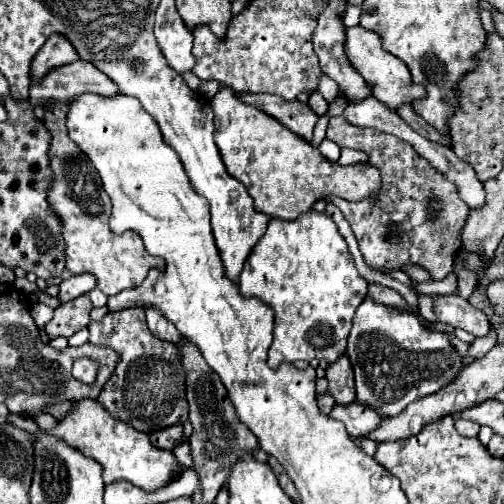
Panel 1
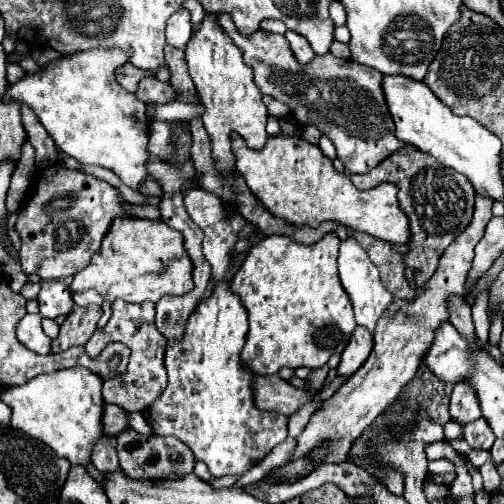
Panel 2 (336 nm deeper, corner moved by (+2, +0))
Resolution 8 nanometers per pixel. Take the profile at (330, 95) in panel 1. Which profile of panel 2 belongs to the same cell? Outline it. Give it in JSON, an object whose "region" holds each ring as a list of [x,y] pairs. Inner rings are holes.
{"region":[[[287,30],[287,32],[285,32],[285,38],[289,40],[289,46],[291,46],[291,50],[293,50],[293,56],[295,56],[295,60],[297,60],[301,66],[307,66],[307,64],[315,58],[309,42],[307,42],[301,34]]]}

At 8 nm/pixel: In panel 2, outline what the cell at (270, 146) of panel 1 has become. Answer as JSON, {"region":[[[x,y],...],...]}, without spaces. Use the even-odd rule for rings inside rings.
{"region":[[[233,134],[231,142],[237,172],[245,178],[251,192],[273,216],[309,226],[317,226],[325,220],[337,220],[353,230],[387,242],[405,244],[409,240],[409,222],[399,210],[395,184],[385,182],[367,192],[357,190],[345,174],[333,168],[331,160],[323,156],[319,146],[303,138],[285,134],[267,136],[267,142],[261,150],[247,148],[239,134]]]}

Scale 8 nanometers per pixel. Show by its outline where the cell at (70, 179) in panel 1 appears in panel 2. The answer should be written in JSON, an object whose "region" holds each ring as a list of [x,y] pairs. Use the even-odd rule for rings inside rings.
{"region":[[[115,218],[101,242],[101,250],[93,254],[91,262],[75,274],[71,282],[73,292],[83,292],[83,290],[97,290],[107,302],[113,302],[117,298],[125,302],[157,302],[159,298],[167,294],[185,294],[193,288],[191,280],[191,258],[183,248],[183,236],[169,228],[165,222],[159,224],[159,220],[143,220],[143,218]]]}

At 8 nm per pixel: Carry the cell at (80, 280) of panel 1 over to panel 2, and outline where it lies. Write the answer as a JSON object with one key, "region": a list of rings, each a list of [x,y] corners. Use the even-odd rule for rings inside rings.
{"region":[[[61,280],[43,282],[37,300],[39,300],[39,312],[41,312],[43,318],[67,316],[73,310],[73,304],[75,304],[69,286]]]}

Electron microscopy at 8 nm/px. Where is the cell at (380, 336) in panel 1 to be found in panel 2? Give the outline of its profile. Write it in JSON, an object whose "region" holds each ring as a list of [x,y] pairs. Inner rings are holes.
{"region":[[[349,238],[347,242],[341,242],[341,252],[339,252],[339,276],[341,276],[341,284],[345,288],[345,292],[351,298],[353,310],[355,310],[355,320],[359,326],[365,326],[371,334],[375,332],[377,320],[385,314],[385,310],[391,306],[393,302],[393,294],[381,284],[379,278],[379,270],[371,264],[369,256],[365,254],[365,250],[361,250],[361,246]]]}

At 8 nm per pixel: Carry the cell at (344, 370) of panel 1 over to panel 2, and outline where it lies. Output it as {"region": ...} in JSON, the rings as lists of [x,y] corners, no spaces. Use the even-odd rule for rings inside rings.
{"region":[[[357,326],[349,344],[347,344],[347,348],[341,354],[337,376],[339,378],[353,376],[357,372],[357,368],[367,360],[371,348],[373,348],[373,336],[369,332],[365,332],[365,328]]]}

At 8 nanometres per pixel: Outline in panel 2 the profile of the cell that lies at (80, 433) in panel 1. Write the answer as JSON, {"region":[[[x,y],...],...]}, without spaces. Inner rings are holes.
{"region":[[[69,368],[61,372],[51,372],[51,374],[41,374],[27,384],[21,384],[17,388],[1,388],[1,400],[13,410],[11,416],[11,426],[23,430],[25,434],[41,440],[47,444],[57,456],[67,458],[71,464],[81,464],[87,466],[91,464],[91,452],[95,444],[105,436],[103,434],[103,396],[101,396],[101,376],[93,374],[85,368]]]}

